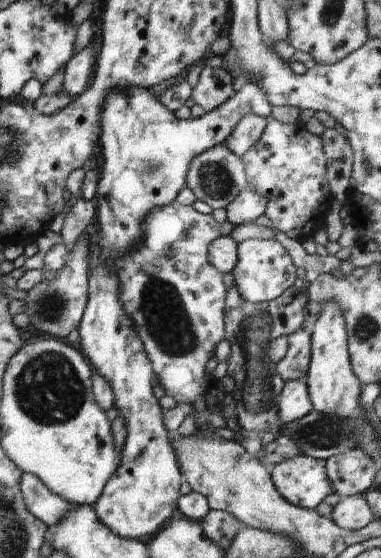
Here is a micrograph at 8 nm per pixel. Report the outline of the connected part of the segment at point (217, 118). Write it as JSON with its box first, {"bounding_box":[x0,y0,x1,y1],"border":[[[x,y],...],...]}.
{"bounding_box":[77,82,272,542],"border":[[[251,82],[246,83],[221,106],[203,113],[196,119],[177,119],[173,111],[161,104],[157,89],[133,87],[122,91],[111,91],[102,104],[99,144],[103,151],[104,162],[96,190],[98,205],[94,226],[98,243],[90,247],[88,299],[77,329],[81,352],[88,354],[90,362],[97,367],[97,373],[111,385],[114,406],[124,418],[126,426],[124,447],[120,452],[120,465],[116,473],[109,478],[102,496],[93,506],[100,521],[121,538],[147,542],[171,520],[173,508],[177,506],[178,498],[181,496],[179,488],[183,482],[183,474],[175,448],[168,438],[170,433],[163,425],[165,410],[153,395],[151,380],[154,372],[151,361],[145,354],[136,326],[125,314],[120,301],[120,280],[116,280],[116,258],[128,252],[132,244],[142,237],[142,223],[151,210],[176,200],[180,190],[186,185],[186,174],[193,158],[214,146],[223,145],[234,126],[249,113],[264,119],[272,113],[272,104],[267,100],[266,94],[259,85]]]}

